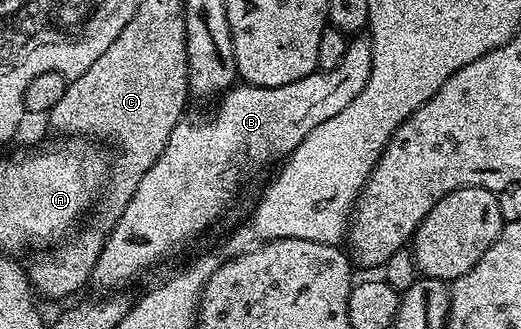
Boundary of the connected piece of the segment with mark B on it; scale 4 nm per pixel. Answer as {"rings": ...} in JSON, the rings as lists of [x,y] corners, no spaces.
{"rings":[[[360,33],[348,39],[346,53],[334,69],[317,69],[290,85],[236,85],[219,96],[217,103],[220,104],[212,116],[189,114],[180,119],[178,125],[174,125],[174,133],[170,133],[170,141],[166,141],[166,149],[162,149],[158,161],[146,169],[142,181],[138,181],[138,189],[134,189],[134,197],[130,197],[130,205],[126,205],[122,217],[104,240],[104,248],[92,271],[91,286],[96,286],[102,291],[100,293],[115,292],[115,287],[126,286],[147,267],[162,262],[167,255],[186,246],[195,235],[202,234],[231,205],[232,194],[239,189],[247,171],[272,163],[275,159],[283,160],[310,132],[318,129],[322,121],[330,121],[330,117],[342,113],[342,109],[346,109],[346,105],[362,93],[371,68],[372,40],[367,34]]]}

